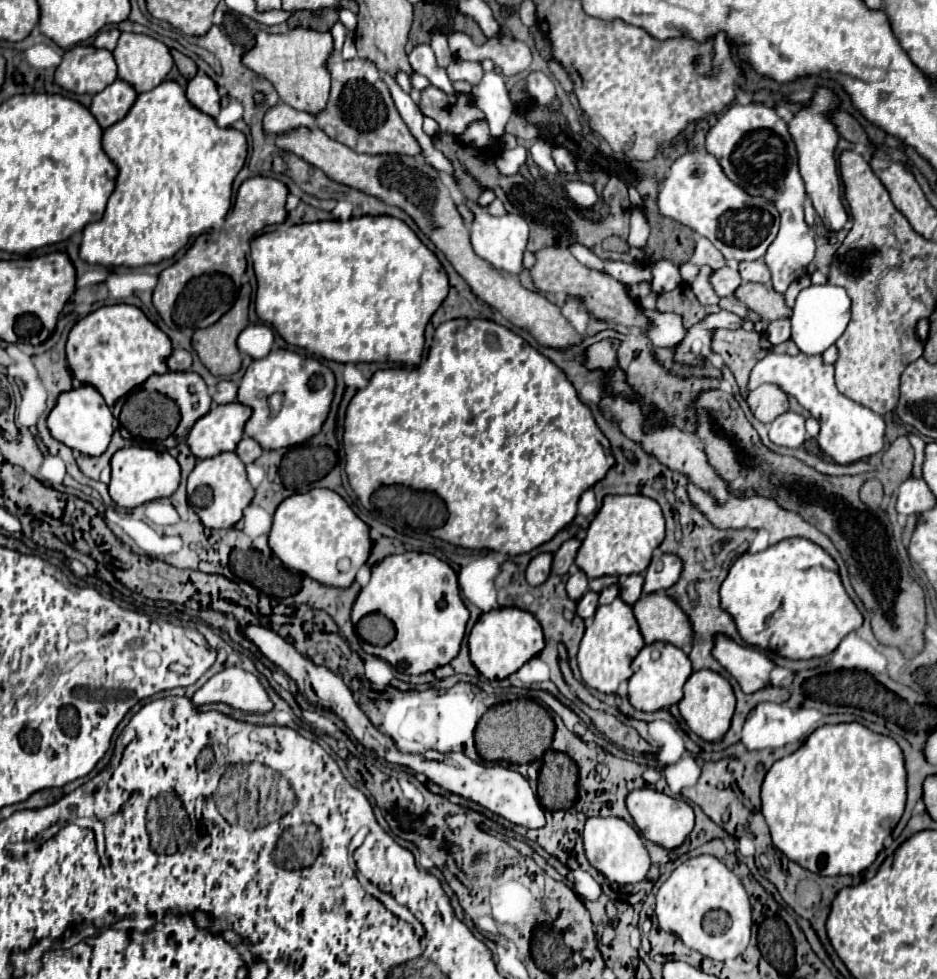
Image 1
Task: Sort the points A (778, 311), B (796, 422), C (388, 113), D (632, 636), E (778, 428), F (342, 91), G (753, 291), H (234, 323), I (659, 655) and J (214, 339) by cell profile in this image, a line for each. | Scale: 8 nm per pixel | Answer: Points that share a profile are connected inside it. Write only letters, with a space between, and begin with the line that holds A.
A G
B E
C F
D
H J
I

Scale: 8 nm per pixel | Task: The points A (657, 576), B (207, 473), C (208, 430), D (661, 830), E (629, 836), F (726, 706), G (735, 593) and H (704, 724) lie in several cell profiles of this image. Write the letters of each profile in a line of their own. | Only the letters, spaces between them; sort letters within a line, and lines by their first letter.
A
B
C
D
E
F H
G

